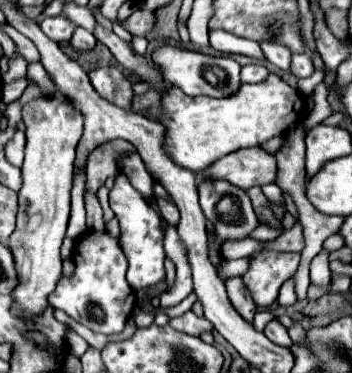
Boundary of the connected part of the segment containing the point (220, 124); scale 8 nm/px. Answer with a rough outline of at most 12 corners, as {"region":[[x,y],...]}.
{"region":[[278,75],[234,97],[162,93],[170,159],[194,173],[300,121]]}

